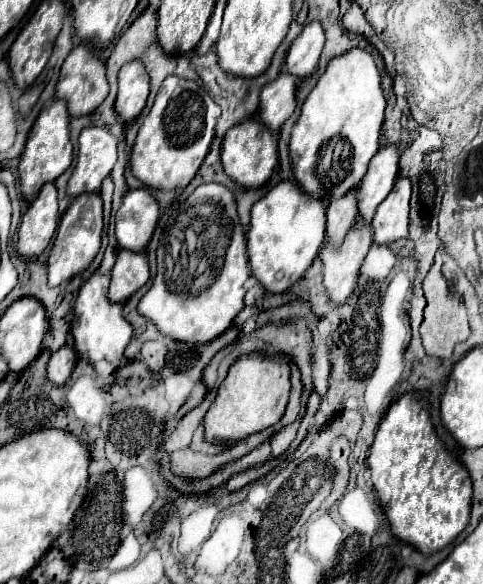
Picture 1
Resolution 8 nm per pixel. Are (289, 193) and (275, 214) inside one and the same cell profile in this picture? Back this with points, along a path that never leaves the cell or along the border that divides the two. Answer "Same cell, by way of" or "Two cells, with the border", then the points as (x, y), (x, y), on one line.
Same cell, by way of (287, 206)

